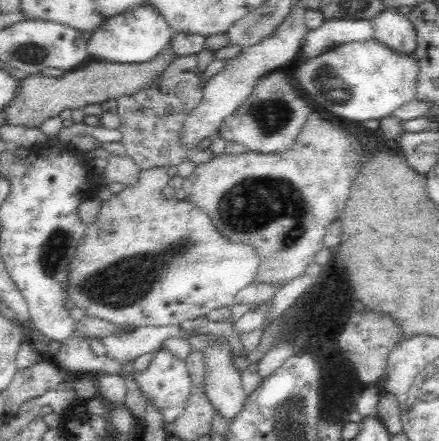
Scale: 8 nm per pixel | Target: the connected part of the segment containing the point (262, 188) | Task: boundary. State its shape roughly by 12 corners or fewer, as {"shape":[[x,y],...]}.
{"shape":[[312,111],[281,154],[223,152],[184,200],[257,247],[255,283],[307,272],[361,170]]}

